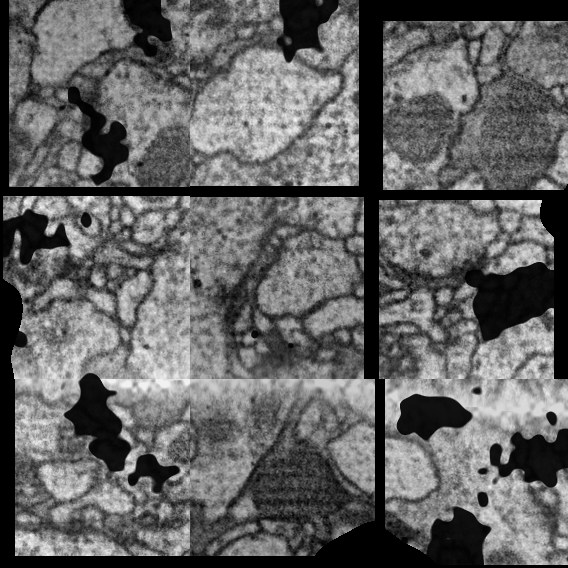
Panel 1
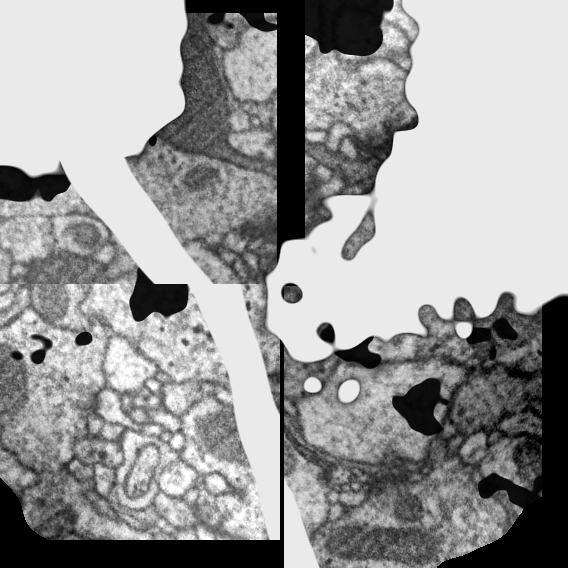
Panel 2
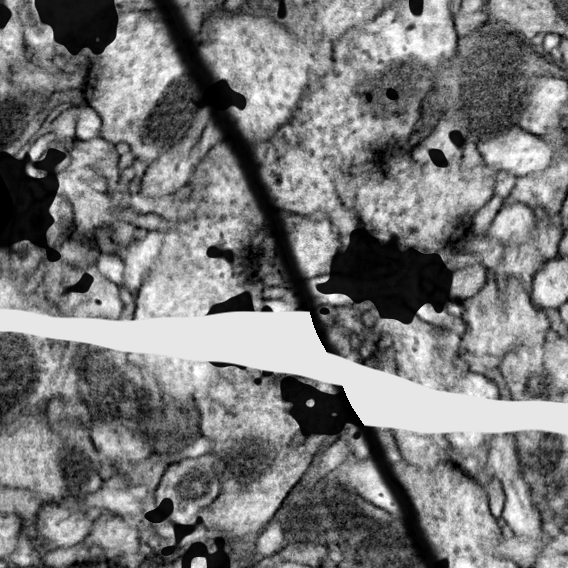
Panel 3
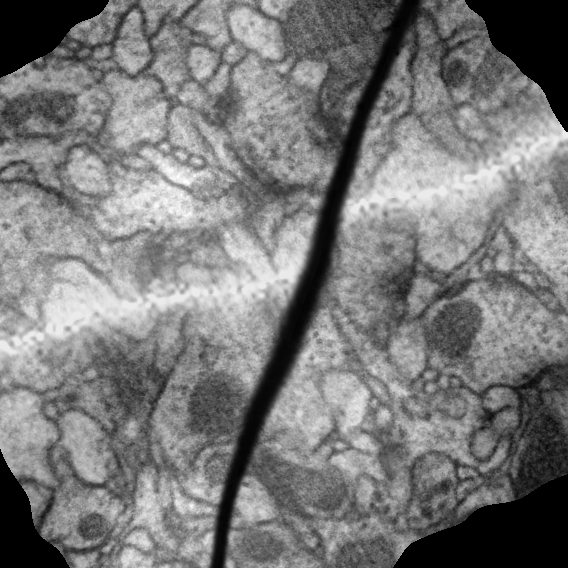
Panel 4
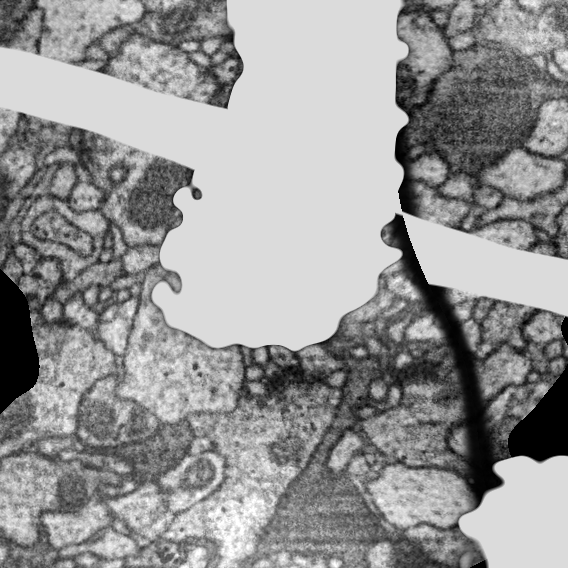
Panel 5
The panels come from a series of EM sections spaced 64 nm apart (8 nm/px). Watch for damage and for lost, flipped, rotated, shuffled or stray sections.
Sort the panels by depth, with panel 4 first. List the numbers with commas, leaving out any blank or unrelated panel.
4, 3, 1, 5, 2

